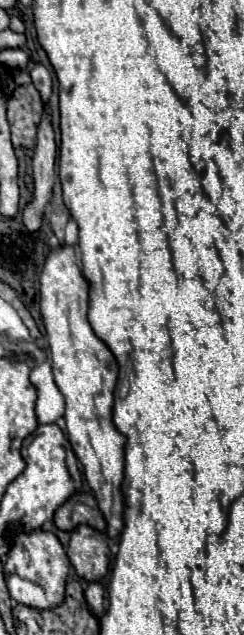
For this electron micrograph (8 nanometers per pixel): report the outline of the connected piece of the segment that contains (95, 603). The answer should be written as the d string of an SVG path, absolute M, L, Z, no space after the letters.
M90 582L86 588L86 602L92 608L92 612L100 618L104 614L104 590L98 582Z

